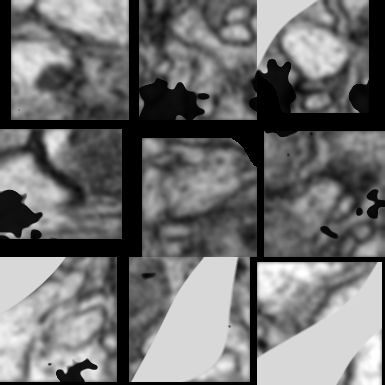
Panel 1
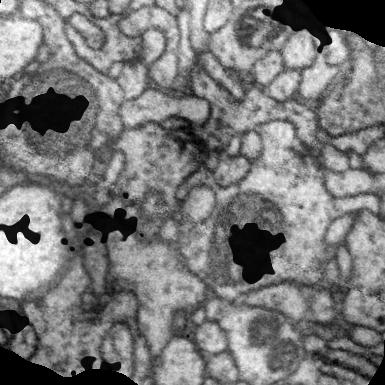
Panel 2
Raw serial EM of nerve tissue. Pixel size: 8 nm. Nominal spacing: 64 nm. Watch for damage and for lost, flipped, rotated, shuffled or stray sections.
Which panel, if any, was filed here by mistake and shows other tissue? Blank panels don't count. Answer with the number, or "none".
none

